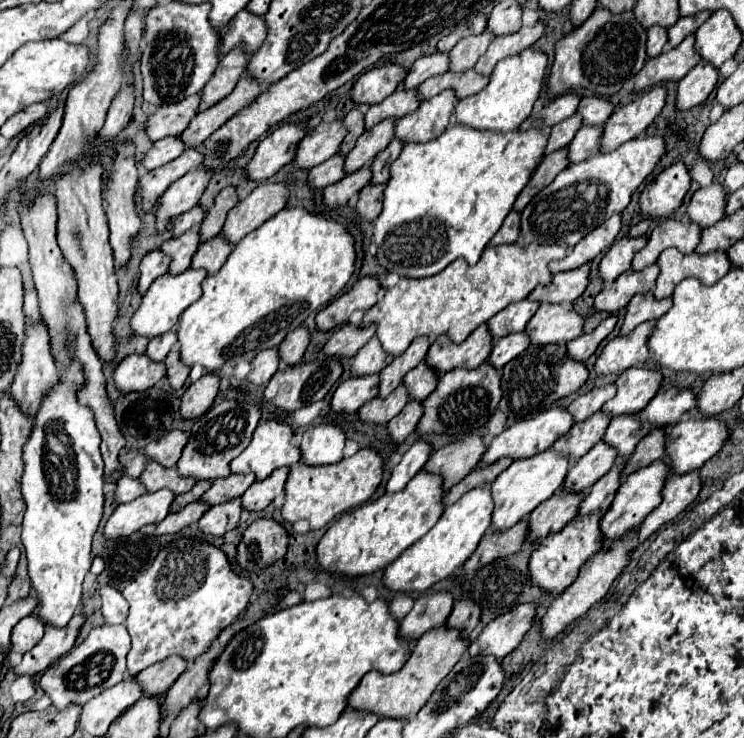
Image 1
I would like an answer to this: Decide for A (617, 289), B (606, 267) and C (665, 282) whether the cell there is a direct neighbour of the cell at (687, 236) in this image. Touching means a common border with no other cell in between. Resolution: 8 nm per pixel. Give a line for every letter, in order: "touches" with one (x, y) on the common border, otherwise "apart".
A: touches (642, 269)
B: touches (636, 253)
C: touches (676, 249)

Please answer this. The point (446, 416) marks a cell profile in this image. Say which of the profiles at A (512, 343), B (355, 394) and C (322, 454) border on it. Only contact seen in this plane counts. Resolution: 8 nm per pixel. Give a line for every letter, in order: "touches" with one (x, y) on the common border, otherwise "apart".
A: touches (493, 366)
B: apart
C: apart

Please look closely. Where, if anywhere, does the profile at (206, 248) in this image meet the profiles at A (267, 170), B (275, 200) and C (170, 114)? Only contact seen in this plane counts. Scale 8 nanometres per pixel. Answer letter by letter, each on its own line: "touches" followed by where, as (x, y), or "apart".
A: apart
B: touches (226, 240)
C: apart

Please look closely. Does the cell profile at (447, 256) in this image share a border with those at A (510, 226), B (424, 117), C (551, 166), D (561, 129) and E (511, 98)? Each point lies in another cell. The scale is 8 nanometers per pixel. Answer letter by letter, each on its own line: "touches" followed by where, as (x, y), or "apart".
A: touches (498, 229)
B: touches (428, 140)
C: touches (526, 182)
D: touches (546, 142)
E: touches (483, 129)

